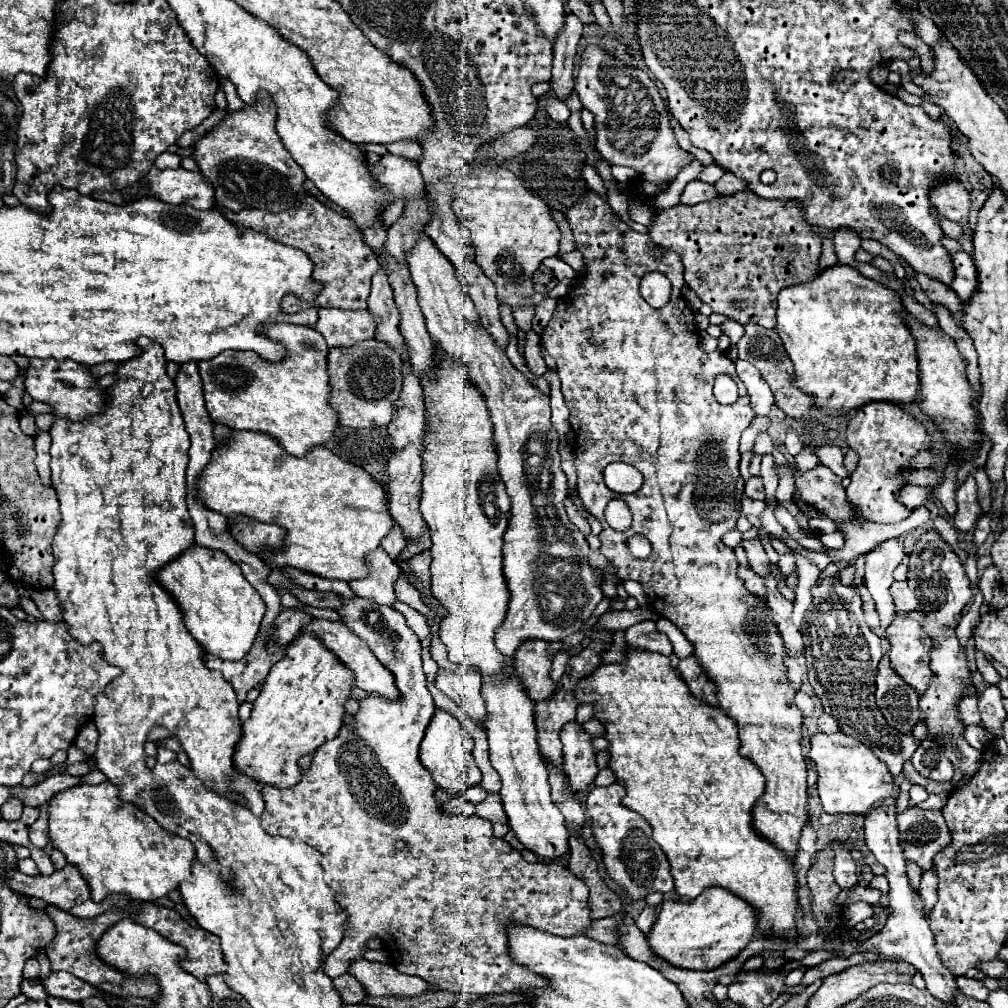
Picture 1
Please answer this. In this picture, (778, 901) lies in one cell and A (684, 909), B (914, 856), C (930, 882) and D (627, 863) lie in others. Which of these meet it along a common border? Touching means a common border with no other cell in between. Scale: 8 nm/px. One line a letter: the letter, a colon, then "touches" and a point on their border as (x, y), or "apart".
A: touches (733, 893)
B: apart
C: apart
D: touches (651, 831)

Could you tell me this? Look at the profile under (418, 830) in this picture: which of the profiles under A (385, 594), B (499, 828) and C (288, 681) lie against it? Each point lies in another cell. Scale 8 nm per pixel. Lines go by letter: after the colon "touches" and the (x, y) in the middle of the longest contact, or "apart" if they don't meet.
A: touches (374, 600)
B: touches (491, 825)
C: touches (284, 788)

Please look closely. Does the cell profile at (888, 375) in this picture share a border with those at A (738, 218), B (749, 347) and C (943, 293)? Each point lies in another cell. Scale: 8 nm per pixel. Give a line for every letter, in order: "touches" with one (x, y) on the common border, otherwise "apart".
A: touches (788, 287)
B: touches (792, 369)
C: apart

